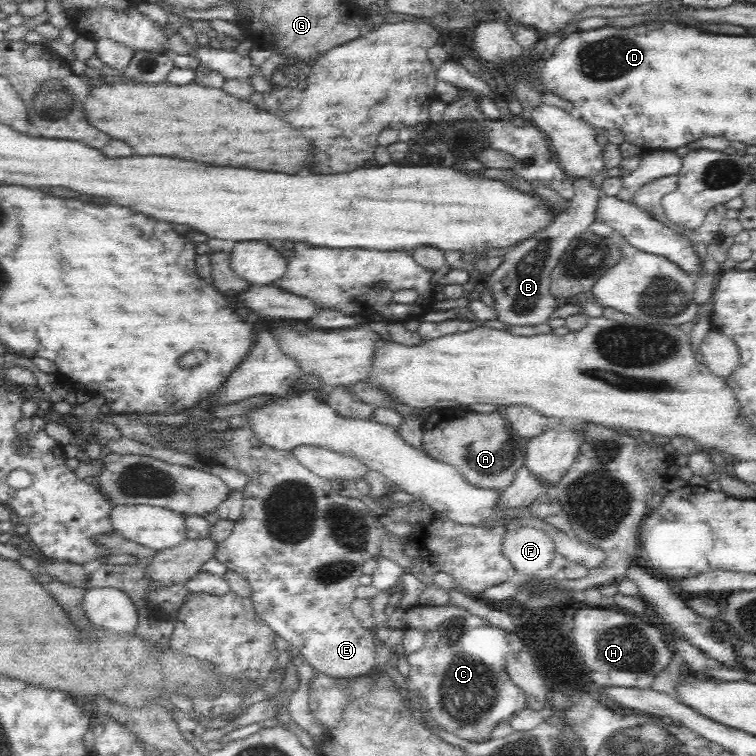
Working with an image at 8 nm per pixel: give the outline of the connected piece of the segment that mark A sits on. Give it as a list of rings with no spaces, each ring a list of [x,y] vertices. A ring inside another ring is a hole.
[[[496,410],[440,420],[434,428],[424,428],[421,450],[431,458],[456,468],[469,484],[498,491],[510,486],[516,473],[526,464],[525,441],[518,439],[509,422]]]

